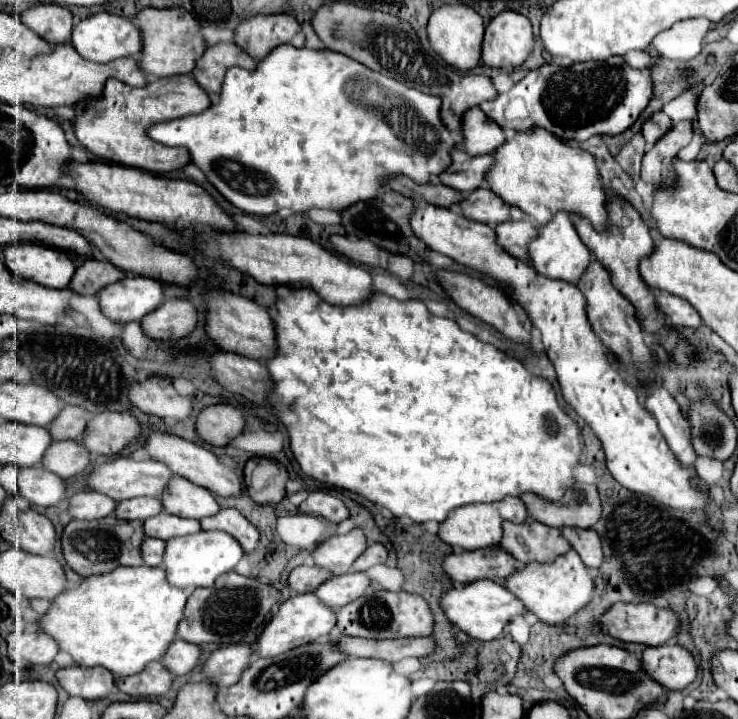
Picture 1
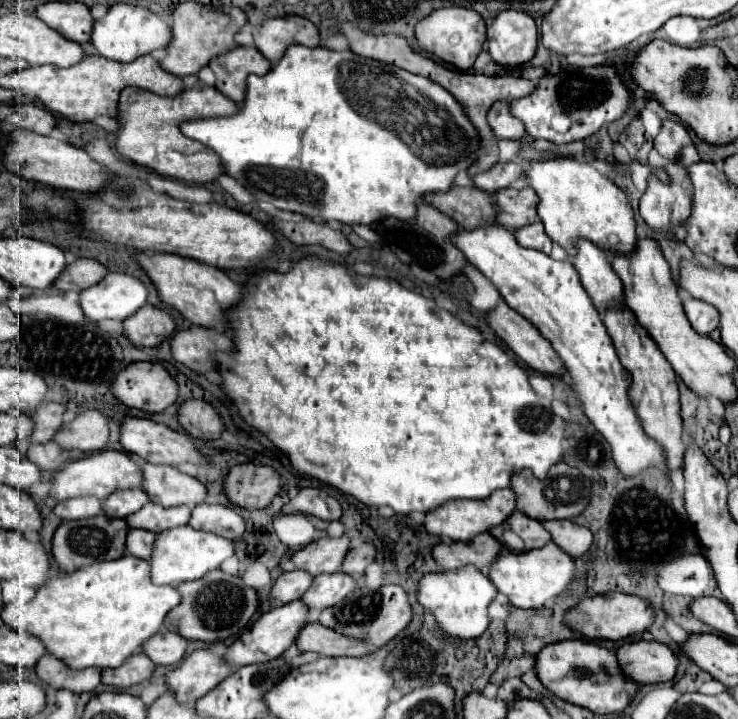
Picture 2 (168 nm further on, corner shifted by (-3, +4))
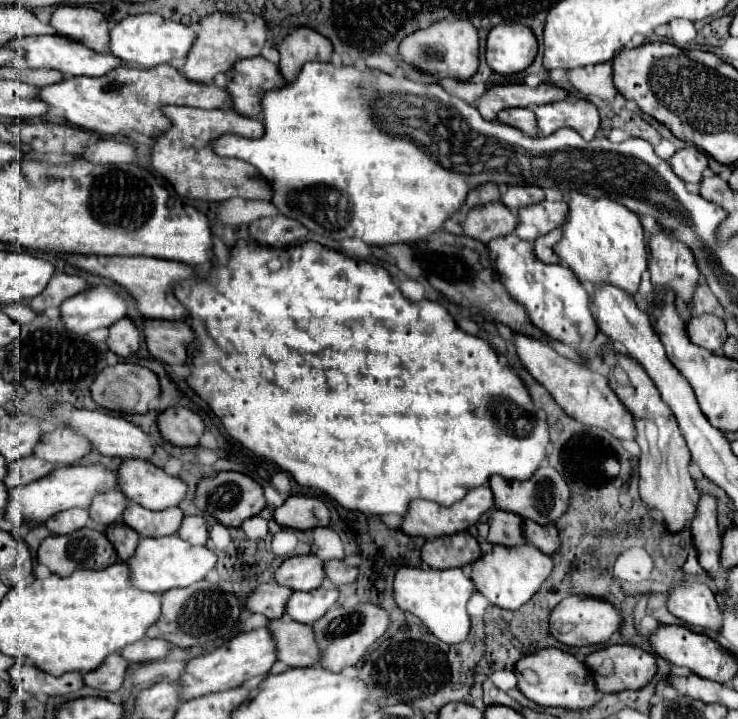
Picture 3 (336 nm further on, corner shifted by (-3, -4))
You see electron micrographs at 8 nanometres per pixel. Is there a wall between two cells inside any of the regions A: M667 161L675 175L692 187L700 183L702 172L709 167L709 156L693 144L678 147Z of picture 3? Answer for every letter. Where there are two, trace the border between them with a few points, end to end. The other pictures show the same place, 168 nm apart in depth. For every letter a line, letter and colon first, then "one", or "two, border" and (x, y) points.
A: one

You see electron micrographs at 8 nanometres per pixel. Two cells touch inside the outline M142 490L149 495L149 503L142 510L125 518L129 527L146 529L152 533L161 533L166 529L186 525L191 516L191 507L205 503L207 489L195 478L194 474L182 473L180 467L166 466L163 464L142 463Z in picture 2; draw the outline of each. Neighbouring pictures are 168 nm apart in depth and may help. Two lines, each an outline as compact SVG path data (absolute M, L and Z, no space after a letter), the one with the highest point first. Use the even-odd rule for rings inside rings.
M142 463L142 490L162 507L189 506L205 503L207 489L194 474L182 473L180 467Z
M153 501L146 503L142 510L136 511L134 514L125 518L129 527L146 529L152 533L161 533L166 529L186 525L191 516L191 507L162 507Z

